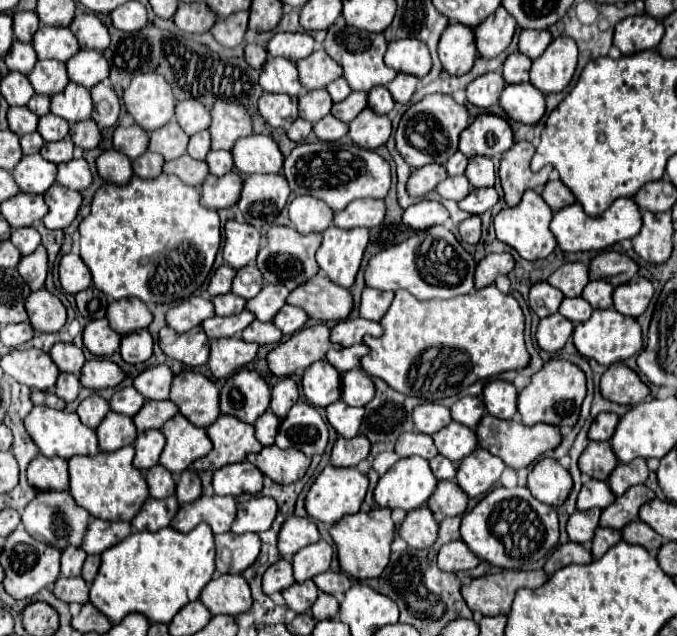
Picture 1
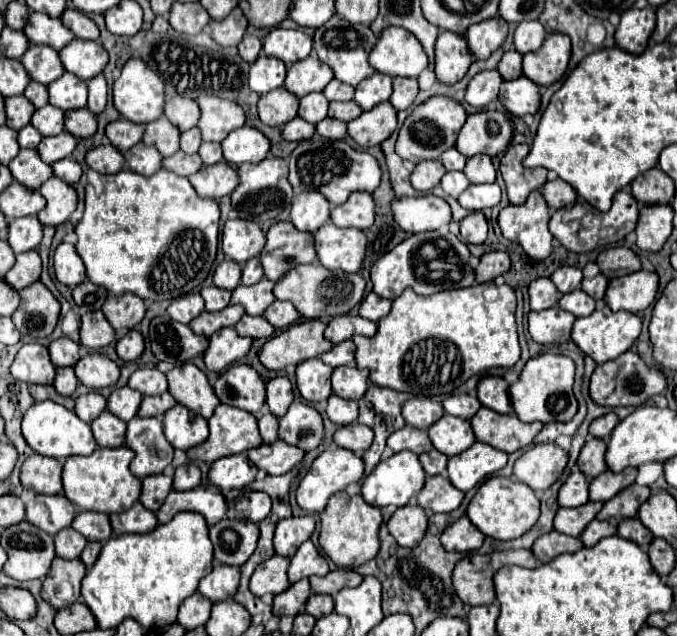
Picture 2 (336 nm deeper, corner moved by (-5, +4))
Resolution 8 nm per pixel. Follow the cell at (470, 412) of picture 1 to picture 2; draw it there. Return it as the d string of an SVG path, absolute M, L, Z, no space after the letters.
M457 394L451 396L443 402L443 408L447 414L451 416L459 416L465 420L471 420L475 416L475 412L481 408L481 402L477 400L477 396L469 396L469 394Z

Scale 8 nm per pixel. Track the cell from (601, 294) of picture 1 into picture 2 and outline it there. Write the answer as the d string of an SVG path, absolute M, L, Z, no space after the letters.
M597 274L595 278L585 278L583 280L583 284L581 284L581 288L591 296L591 298L595 298L597 302L601 302L603 298L605 298L605 290L607 290L607 278L603 276L603 274Z

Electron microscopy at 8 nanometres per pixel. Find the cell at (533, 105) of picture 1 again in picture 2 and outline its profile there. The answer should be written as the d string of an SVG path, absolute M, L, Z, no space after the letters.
M523 76L515 78L515 80L505 80L501 84L499 102L513 116L523 118L527 114L535 114L541 106L539 86L535 86L535 82L531 82L529 78L523 78Z

